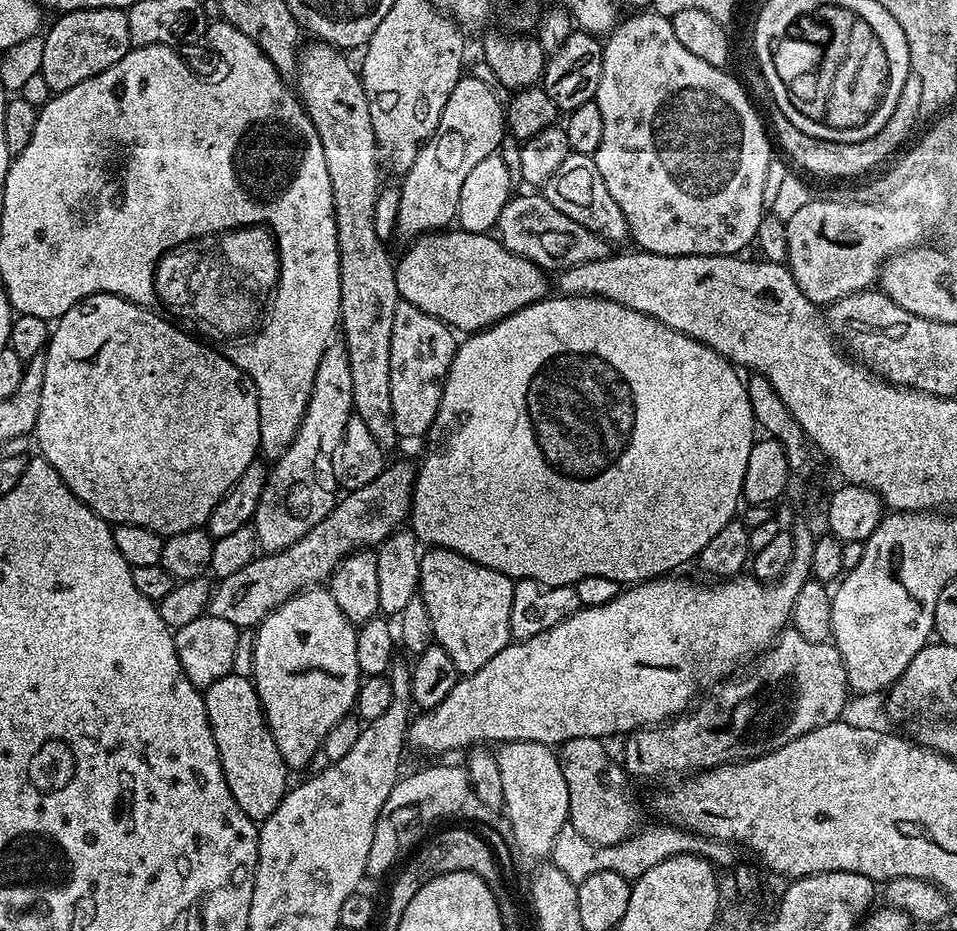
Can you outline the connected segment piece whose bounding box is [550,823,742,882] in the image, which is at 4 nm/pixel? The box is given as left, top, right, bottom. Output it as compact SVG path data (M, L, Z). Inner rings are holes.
M567 823L558 834L558 838L554 838L550 860L558 870L562 870L562 874L566 874L566 878L577 882L590 878L590 874L598 874L602 870L622 874L631 882L642 874L646 874L650 866L658 866L658 862L666 862L666 858L671 856L701 856L715 865L718 870L724 870L724 868L732 870L741 863L741 849L729 840L700 836L696 832L688 832L684 828L675 826L660 827L664 828L645 828L644 826L620 844L598 845L588 841L572 824Z

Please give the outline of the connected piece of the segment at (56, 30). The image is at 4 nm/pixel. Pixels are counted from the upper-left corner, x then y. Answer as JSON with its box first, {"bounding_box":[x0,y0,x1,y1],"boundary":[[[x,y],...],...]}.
{"bounding_box":[38,8,133,94],"boundary":[[[123,8],[74,10],[57,15],[55,19],[52,29],[43,33],[44,45],[40,48],[38,64],[46,86],[50,86],[54,94],[70,90],[70,86],[78,86],[78,82],[86,82],[86,78],[94,78],[94,74],[102,74],[102,70],[114,66],[114,62],[133,49],[130,22]]]}

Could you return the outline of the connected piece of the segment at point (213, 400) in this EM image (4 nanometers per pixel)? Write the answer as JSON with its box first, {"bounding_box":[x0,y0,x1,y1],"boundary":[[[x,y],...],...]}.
{"bounding_box":[35,292,260,538],"boundary":[[[96,292],[93,296],[77,302],[70,310],[66,310],[66,314],[62,314],[51,329],[46,349],[46,374],[42,378],[42,406],[38,406],[35,436],[42,459],[50,462],[54,470],[58,470],[62,482],[66,482],[68,489],[86,507],[94,510],[94,514],[98,514],[113,526],[142,526],[167,538],[174,534],[182,534],[182,530],[205,527],[214,506],[218,506],[218,502],[232,489],[234,482],[242,478],[246,466],[250,466],[257,459],[260,452],[258,394],[252,379],[203,339],[189,334],[161,313],[152,312],[149,308],[124,299],[123,296]]]}

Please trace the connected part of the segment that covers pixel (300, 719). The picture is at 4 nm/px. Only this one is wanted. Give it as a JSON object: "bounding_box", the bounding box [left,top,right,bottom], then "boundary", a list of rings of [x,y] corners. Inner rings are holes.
{"bounding_box":[250,586,362,769],"boundary":[[[313,586],[297,592],[278,605],[254,629],[256,641],[252,644],[252,672],[250,679],[256,686],[260,705],[268,720],[268,729],[274,734],[278,754],[288,763],[289,769],[307,769],[312,763],[318,746],[355,709],[356,695],[360,689],[362,673],[358,666],[357,625],[352,624],[338,610],[331,591],[324,586]]]}

